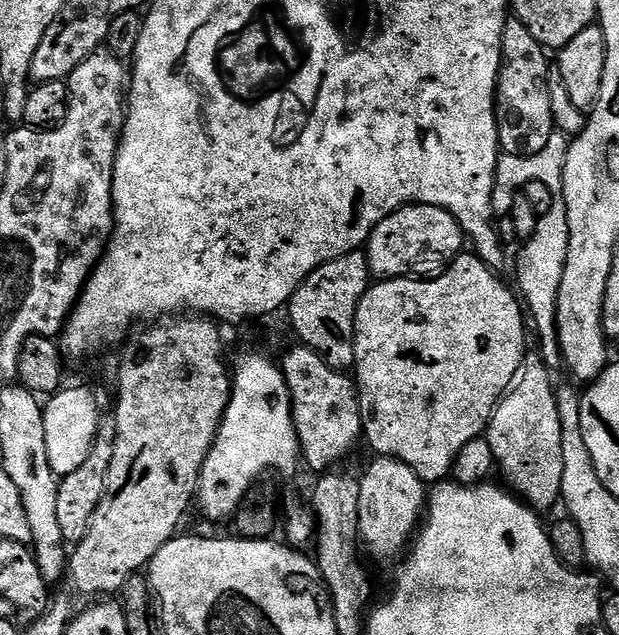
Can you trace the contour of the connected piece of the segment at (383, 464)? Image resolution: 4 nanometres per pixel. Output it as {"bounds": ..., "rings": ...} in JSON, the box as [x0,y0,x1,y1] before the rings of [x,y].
{"bounds":[360,456,426,558],"rings":[[[377,456],[372,460],[376,461],[370,462],[368,470],[360,477],[360,539],[363,548],[368,548],[376,557],[399,558],[409,548],[421,524],[426,509],[426,482],[409,465],[398,459]]]}

